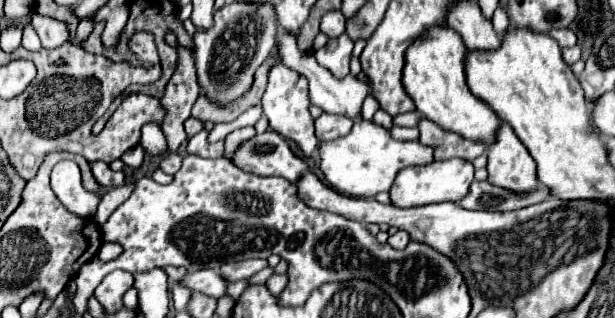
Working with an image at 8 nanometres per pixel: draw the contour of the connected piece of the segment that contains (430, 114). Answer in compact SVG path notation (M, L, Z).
M438 26L430 28L424 38L418 38L408 48L404 66L404 88L408 94L412 94L416 110L420 110L424 118L436 122L440 128L462 134L468 140L494 144L502 122L484 100L470 92L464 74L466 54L468 48L454 30L440 30Z

